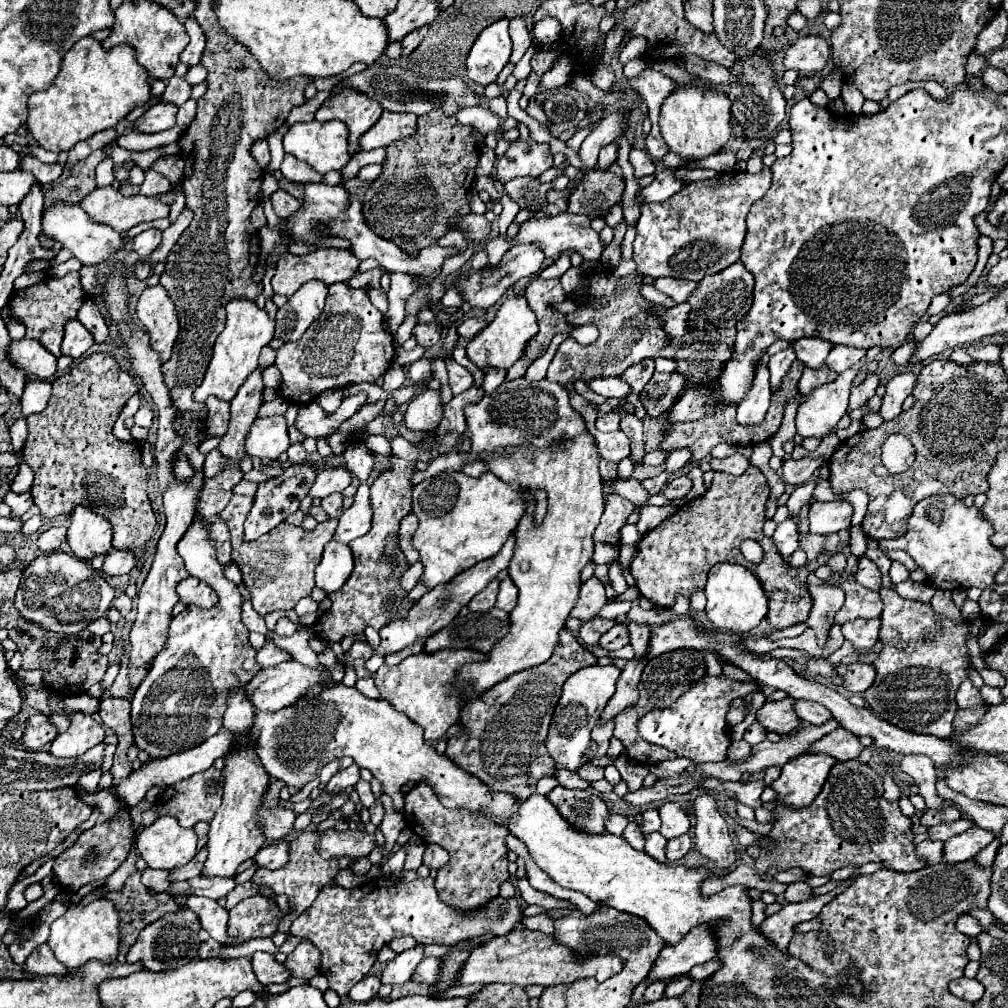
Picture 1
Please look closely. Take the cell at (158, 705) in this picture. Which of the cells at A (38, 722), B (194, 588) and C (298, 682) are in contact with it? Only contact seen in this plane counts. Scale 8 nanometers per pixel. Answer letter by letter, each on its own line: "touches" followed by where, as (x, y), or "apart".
A: apart
B: touches (212, 589)
C: touches (253, 677)

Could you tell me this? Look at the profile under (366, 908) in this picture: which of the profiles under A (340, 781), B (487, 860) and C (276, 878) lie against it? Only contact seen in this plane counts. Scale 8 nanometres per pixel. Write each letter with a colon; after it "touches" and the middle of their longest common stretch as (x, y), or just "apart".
A: apart
B: touches (453, 907)
C: touches (310, 906)

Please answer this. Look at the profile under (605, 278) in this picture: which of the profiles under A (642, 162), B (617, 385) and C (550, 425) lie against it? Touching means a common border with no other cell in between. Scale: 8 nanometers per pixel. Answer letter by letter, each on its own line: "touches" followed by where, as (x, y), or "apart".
A: apart
B: touches (604, 375)
C: touches (554, 381)

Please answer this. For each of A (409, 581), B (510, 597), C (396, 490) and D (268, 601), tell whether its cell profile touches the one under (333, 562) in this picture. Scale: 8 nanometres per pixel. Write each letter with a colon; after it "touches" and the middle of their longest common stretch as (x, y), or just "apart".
A: apart
B: apart
C: touches (350, 572)
D: touches (319, 561)

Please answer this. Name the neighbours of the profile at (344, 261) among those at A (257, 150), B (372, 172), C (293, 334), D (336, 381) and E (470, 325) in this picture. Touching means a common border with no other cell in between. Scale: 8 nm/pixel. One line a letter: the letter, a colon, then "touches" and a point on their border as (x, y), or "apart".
A: apart
B: apart
C: touches (306, 282)
D: touches (337, 281)
E: apart

